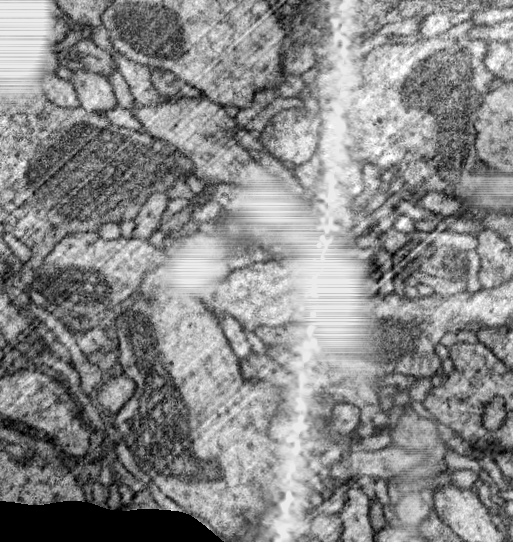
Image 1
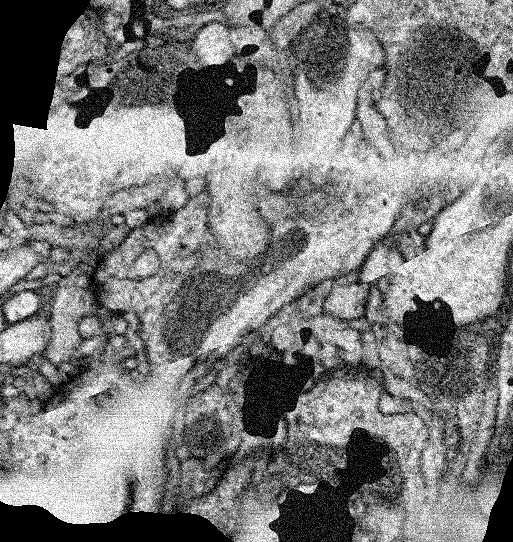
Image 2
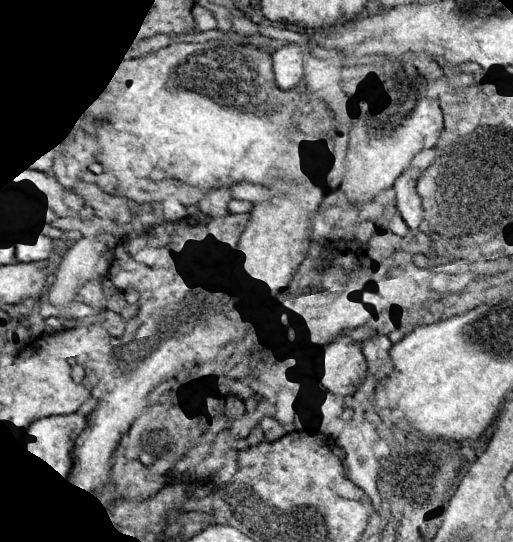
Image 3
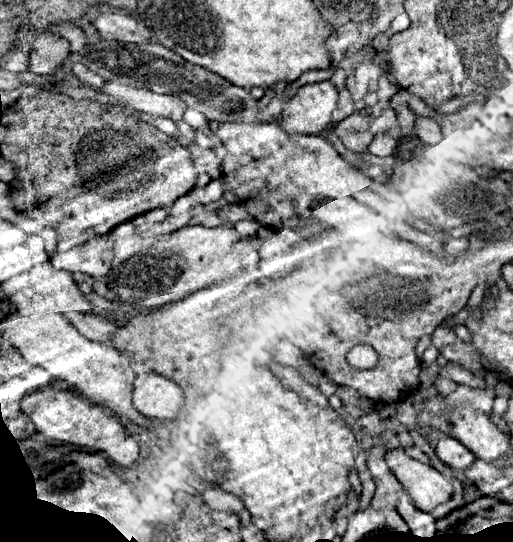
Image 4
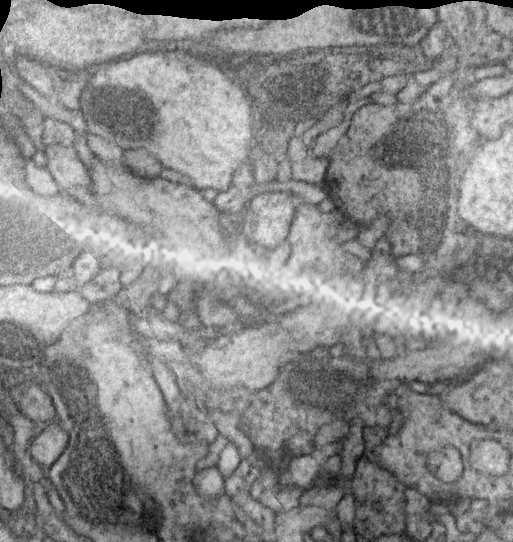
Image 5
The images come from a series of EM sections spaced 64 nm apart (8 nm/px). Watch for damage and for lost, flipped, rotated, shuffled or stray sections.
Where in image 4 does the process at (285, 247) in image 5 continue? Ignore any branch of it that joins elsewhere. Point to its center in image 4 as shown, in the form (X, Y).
(358, 142)

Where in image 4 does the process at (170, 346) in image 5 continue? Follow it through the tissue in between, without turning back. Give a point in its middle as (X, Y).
(248, 225)

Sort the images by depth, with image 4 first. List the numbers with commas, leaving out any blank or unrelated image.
4, 2, 3, 1, 5

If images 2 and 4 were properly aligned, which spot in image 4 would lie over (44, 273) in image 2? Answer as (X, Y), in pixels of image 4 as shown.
(413, 446)

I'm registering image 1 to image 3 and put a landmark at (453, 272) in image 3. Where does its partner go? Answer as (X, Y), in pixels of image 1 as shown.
(143, 107)

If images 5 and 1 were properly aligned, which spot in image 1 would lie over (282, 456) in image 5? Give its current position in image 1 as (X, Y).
(322, 404)

